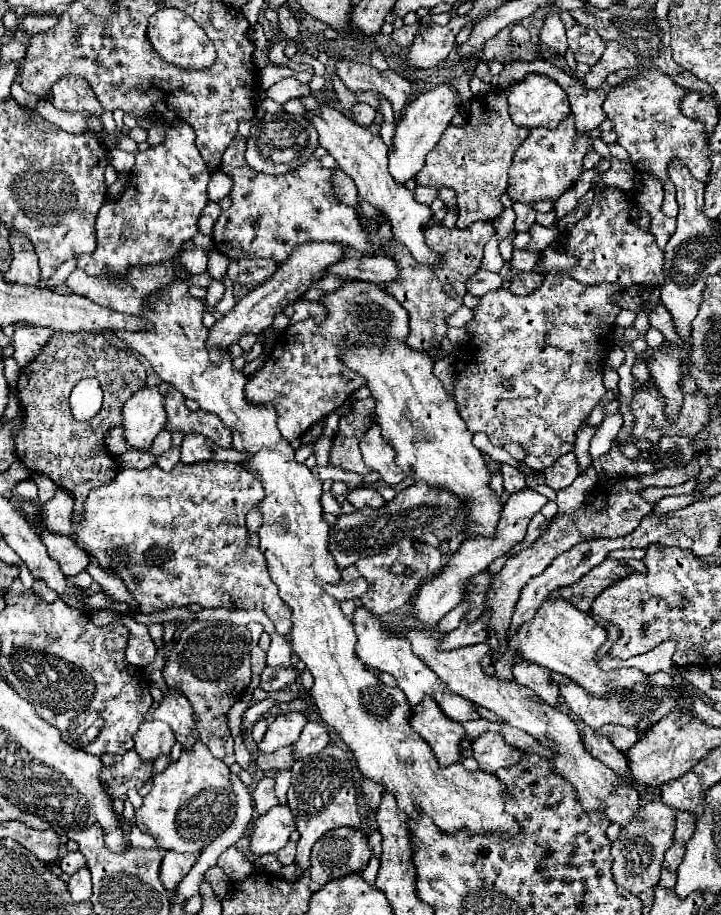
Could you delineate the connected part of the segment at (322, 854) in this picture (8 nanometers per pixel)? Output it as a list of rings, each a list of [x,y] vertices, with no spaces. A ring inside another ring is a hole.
[[[343,826],[343,828],[333,828],[329,830],[325,836],[321,836],[313,850],[311,850],[311,866],[309,866],[309,878],[311,890],[319,890],[323,888],[329,880],[347,876],[351,872],[361,872],[363,866],[369,862],[371,858],[371,846],[369,846],[369,838],[361,828],[351,828],[351,826]]]

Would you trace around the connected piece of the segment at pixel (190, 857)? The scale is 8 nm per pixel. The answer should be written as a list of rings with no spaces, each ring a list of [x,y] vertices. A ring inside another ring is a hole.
[[[169,850],[161,862],[161,882],[167,890],[175,890],[179,880],[193,868],[193,864],[199,860],[199,852],[195,854],[181,854]]]

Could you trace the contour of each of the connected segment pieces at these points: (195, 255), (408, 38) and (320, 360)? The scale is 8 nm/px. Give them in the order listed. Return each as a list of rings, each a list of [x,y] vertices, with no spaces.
[[[193,248],[193,250],[181,250],[179,252],[179,260],[181,266],[189,272],[189,274],[205,274],[207,270],[207,252],[203,248]]]
[[[415,22],[415,24],[411,24],[411,26],[395,28],[395,30],[391,32],[391,38],[393,38],[399,46],[411,46],[413,36],[415,36],[415,32],[417,32],[417,28],[419,28],[419,22]]]
[[[361,280],[343,282],[339,290],[323,294],[319,304],[327,306],[327,316],[321,322],[315,322],[315,318],[309,316],[281,332],[265,364],[247,378],[245,386],[247,398],[259,404],[275,404],[279,430],[289,442],[303,436],[311,426],[323,422],[361,386],[367,386],[365,378],[351,372],[341,360],[339,354],[345,348],[383,346],[387,340],[405,342],[409,336],[407,310],[387,290],[375,284]]]

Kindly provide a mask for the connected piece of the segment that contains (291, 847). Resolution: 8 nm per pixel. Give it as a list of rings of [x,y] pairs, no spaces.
[[[287,842],[279,852],[277,852],[277,856],[279,856],[279,862],[281,864],[293,864],[295,862],[295,848],[297,848],[297,842]]]

